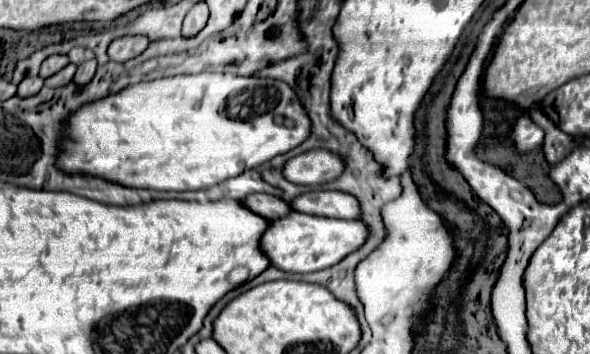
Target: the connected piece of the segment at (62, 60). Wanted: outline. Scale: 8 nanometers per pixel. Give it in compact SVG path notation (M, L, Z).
M51 55L51 57L47 57L47 59L41 63L39 75L45 79L45 77L57 73L59 69L63 69L67 63L69 63L69 57L67 57L67 55Z

